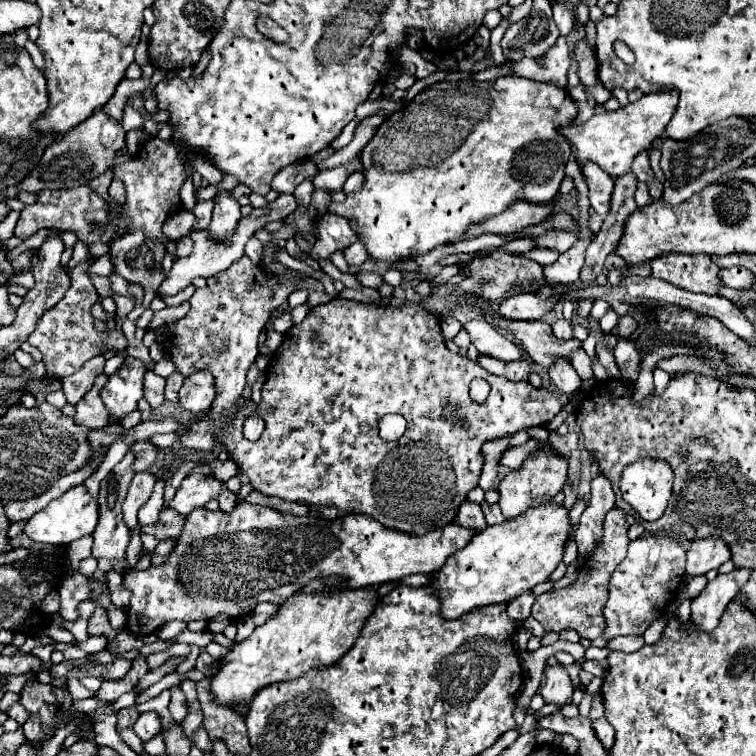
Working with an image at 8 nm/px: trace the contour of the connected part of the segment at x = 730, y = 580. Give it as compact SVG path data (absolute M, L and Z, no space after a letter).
M734 569L732 573L720 575L714 581L708 581L706 589L692 599L692 621L702 631L712 631L726 609L726 605L736 597L742 585L748 581L752 569Z

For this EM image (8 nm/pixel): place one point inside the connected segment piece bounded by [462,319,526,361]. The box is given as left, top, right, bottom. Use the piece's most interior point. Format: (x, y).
(484, 337)

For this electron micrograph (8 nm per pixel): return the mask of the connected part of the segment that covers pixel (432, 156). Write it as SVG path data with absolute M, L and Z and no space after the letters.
M514 75L484 83L470 79L434 83L376 129L374 137L362 149L362 165L366 171L362 191L348 195L344 203L332 203L328 211L346 219L358 219L360 241L374 259L394 263L414 253L428 253L448 243L448 239L456 239L468 223L480 223L484 217L498 215L518 199L550 203L560 189L564 163L570 157L570 145L560 135L560 127L570 125L576 113L578 107L570 93L552 83Z

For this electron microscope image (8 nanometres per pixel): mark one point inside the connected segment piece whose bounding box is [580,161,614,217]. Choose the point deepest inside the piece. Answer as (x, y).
(600, 185)

